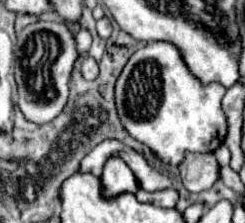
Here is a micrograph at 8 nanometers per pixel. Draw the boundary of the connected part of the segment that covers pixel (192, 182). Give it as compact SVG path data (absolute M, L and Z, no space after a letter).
M187 154L179 164L179 176L189 192L201 192L219 178L219 164L213 154Z

